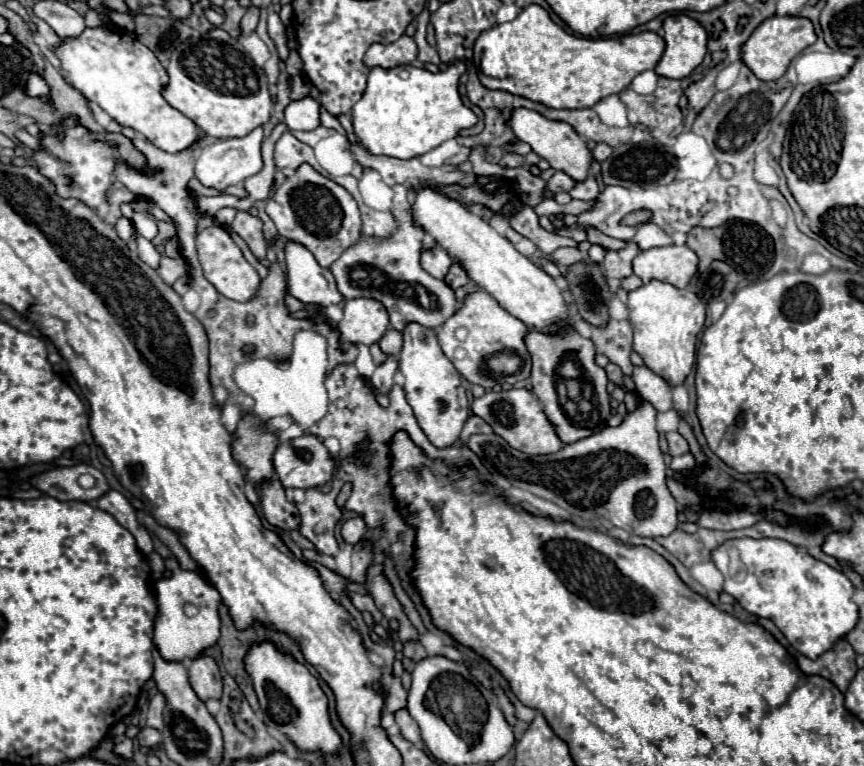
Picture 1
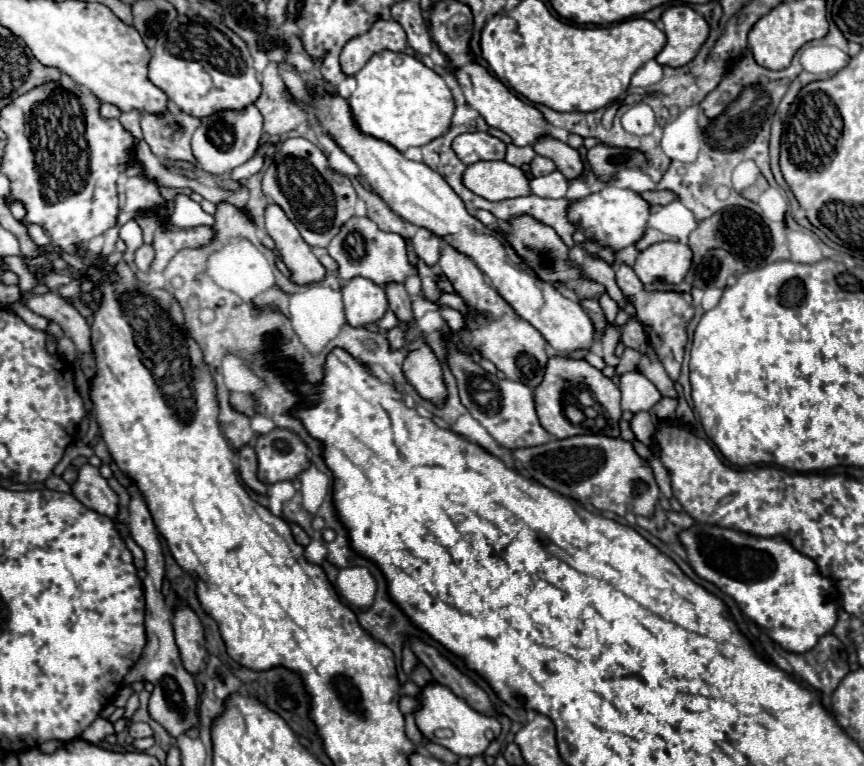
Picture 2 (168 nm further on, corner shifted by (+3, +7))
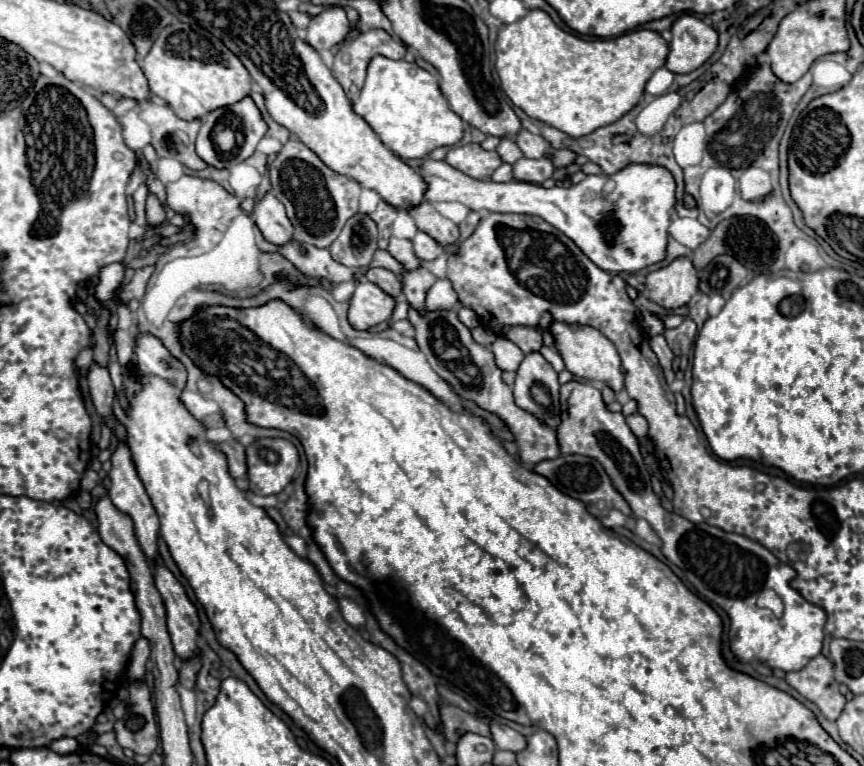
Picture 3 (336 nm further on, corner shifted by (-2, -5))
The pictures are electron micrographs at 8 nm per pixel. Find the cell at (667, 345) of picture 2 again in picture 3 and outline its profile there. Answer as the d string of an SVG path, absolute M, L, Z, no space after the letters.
M425 160L419 174L429 182L425 198L429 202L461 202L469 210L515 212L541 216L545 222L571 238L577 248L607 272L637 272L663 260L667 246L669 210L675 206L675 180L669 170L649 164L629 164L621 172L609 176L585 176L573 186L555 186L545 190L537 184L475 180L457 172L445 162Z

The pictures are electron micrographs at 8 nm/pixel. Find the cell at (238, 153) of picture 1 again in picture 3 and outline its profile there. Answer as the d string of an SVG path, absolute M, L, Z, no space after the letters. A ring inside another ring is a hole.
M247 96L245 100L241 100L229 108L217 108L217 112L209 112L209 116L203 118L203 126L201 126L199 136L197 136L197 154L205 164L209 164L213 168L219 168L219 170L229 168L229 166L245 162L249 156L253 156L255 146L265 136L265 132L267 132L267 124L263 122L261 112L255 106L255 102ZM221 130L231 130L235 134L235 146L229 152L221 152L219 146L215 144L215 136Z

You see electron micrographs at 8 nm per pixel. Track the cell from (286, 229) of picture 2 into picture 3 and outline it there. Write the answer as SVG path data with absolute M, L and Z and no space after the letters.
M265 194L259 202L255 202L253 218L263 236L275 246L285 246L295 238L293 224L285 214L285 206L273 194Z

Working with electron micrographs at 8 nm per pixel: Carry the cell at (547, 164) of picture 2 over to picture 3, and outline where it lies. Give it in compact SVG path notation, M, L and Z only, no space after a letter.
M521 158L513 164L513 176L521 182L531 182L531 184L543 184L547 178L553 176L553 162L549 158L539 158L539 160L529 160Z

